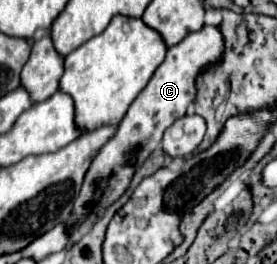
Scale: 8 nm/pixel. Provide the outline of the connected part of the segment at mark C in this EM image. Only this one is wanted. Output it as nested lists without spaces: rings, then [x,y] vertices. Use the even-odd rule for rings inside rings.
[[[202,27],[196,33],[190,33],[178,45],[166,51],[166,59],[160,63],[148,85],[140,91],[140,95],[128,107],[124,119],[118,123],[114,137],[98,151],[90,169],[86,171],[80,195],[74,203],[74,209],[66,221],[68,235],[80,231],[92,219],[98,217],[100,211],[110,207],[118,197],[122,197],[138,171],[144,159],[158,147],[164,131],[180,117],[186,115],[186,107],[192,103],[196,95],[196,73],[210,65],[212,61],[220,61],[220,53],[224,51],[224,37],[220,37],[218,27]],[[132,153],[136,153],[136,161],[132,163]]]

